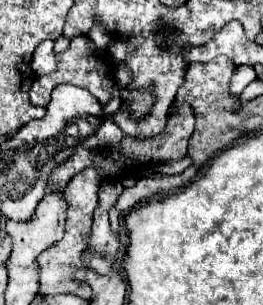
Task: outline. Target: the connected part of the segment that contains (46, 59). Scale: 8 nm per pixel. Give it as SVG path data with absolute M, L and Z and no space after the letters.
M44 40L34 56L32 56L32 70L36 76L44 76L44 74L50 74L56 70L56 56L54 56L54 42L52 40Z

